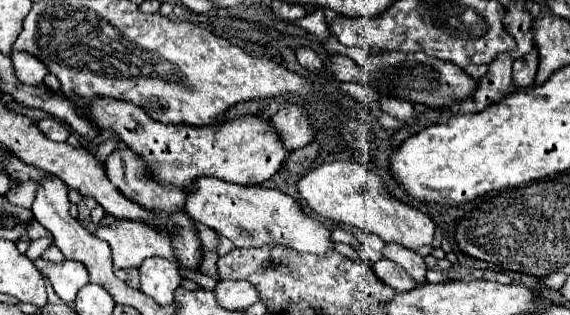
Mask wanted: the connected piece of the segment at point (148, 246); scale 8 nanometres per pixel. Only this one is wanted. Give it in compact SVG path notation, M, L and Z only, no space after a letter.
M126 218L114 220L108 226L100 226L96 236L110 244L114 268L138 268L142 260L150 256L178 262L170 232L160 226L150 226L148 222L134 222Z

